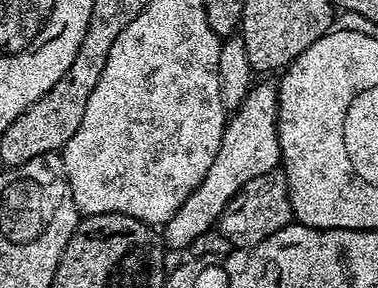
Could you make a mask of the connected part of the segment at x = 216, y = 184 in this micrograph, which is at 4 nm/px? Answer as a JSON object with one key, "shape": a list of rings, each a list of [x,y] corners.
{"shape":[[[255,81],[244,104],[240,104],[237,110],[229,115],[220,152],[216,152],[216,160],[212,160],[208,176],[200,180],[192,196],[188,196],[188,200],[184,200],[184,204],[180,204],[180,208],[176,208],[174,215],[164,223],[165,245],[185,251],[192,244],[192,240],[196,240],[196,236],[204,236],[204,232],[215,229],[228,200],[236,196],[236,192],[240,192],[243,184],[248,180],[256,180],[256,176],[264,176],[279,169],[281,161],[278,139],[278,88],[273,81]]]}

